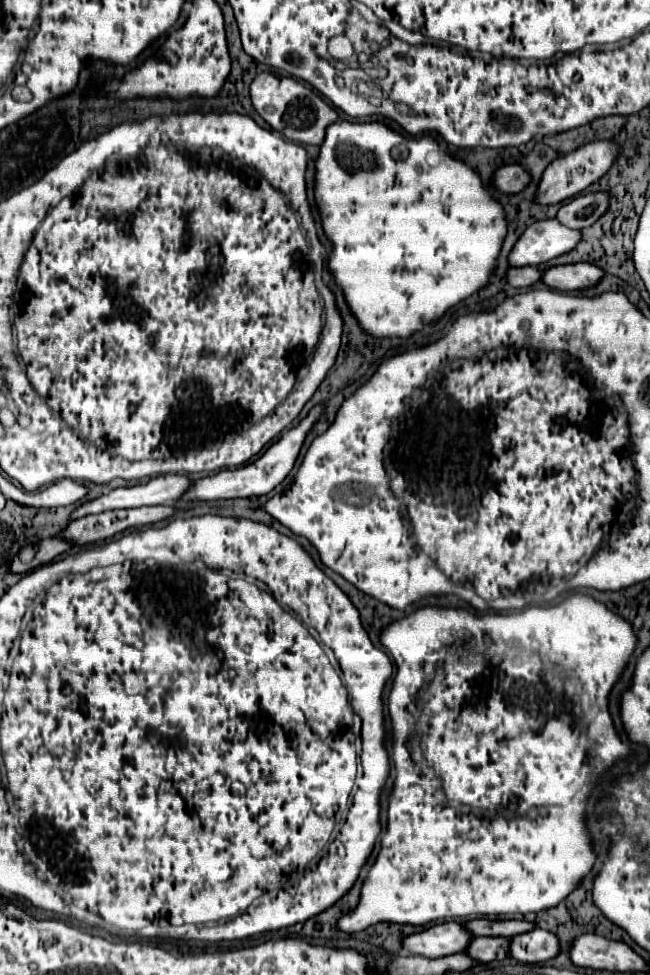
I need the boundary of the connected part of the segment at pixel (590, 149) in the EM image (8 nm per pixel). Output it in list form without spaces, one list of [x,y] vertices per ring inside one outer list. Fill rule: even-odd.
[[[593,140],[589,144],[583,144],[577,150],[573,150],[571,154],[561,156],[561,158],[557,158],[555,162],[551,162],[547,166],[545,176],[541,178],[541,184],[539,184],[535,200],[539,204],[559,204],[559,202],[565,202],[569,198],[573,198],[575,194],[587,190],[599,178],[603,178],[613,164],[615,164],[615,150],[611,150],[611,142]]]

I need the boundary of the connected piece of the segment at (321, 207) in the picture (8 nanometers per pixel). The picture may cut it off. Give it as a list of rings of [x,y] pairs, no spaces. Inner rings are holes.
[[[333,122],[327,128],[325,140],[321,144],[317,162],[315,162],[315,204],[321,216],[321,226],[325,230],[325,236],[333,244],[333,252],[327,258],[329,274],[333,276],[335,284],[343,290],[345,302],[355,316],[361,330],[373,338],[409,338],[413,332],[437,324],[443,314],[457,306],[459,302],[467,300],[471,294],[479,292],[481,288],[489,286],[493,282],[493,274],[497,268],[497,258],[503,246],[503,240],[507,236],[507,216],[503,206],[493,198],[489,188],[483,184],[481,176],[463,160],[451,156],[445,148],[439,146],[439,142],[433,136],[405,136],[391,126],[383,122]]]

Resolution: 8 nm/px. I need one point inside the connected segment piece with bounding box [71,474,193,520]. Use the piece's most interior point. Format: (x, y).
(167, 489)

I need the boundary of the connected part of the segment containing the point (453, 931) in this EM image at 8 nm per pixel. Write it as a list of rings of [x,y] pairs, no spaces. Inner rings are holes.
[[[443,922],[431,926],[429,930],[411,934],[403,940],[403,948],[409,954],[419,954],[425,958],[443,958],[457,952],[465,952],[473,934],[465,930],[459,922]]]

